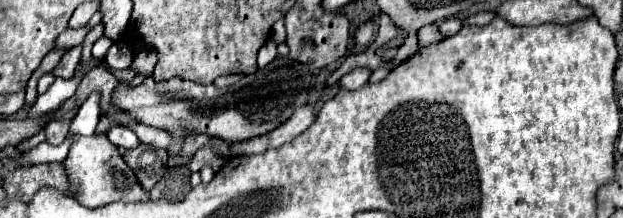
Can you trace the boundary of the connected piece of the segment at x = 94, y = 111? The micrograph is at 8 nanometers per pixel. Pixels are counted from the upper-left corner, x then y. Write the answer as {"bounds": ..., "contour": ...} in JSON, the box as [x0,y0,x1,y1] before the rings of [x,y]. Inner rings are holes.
{"bounds":[70,93,100,135],"contour":[[[92,93],[84,101],[84,105],[80,107],[78,115],[72,121],[72,127],[70,127],[72,135],[92,135],[94,133],[94,129],[98,125],[98,119],[100,119],[98,101],[100,101],[100,93]]]}

